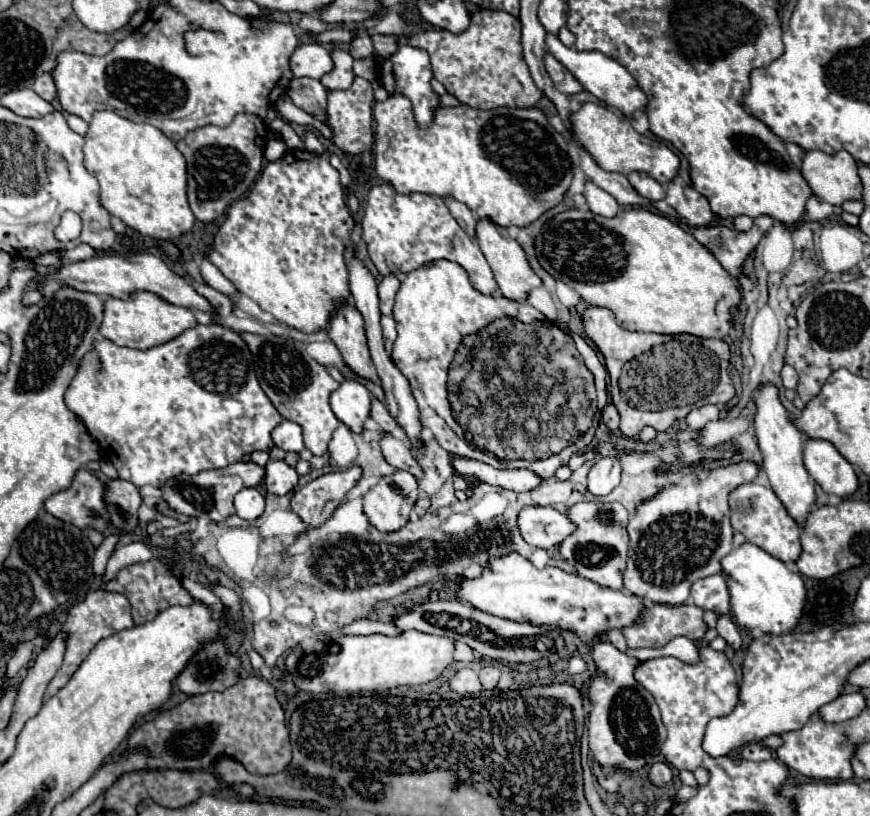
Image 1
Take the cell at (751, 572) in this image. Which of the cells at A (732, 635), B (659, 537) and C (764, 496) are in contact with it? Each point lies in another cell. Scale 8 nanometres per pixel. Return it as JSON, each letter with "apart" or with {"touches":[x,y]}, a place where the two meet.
{"A":{"touches":[734,622]},"B":{"touches":[722,558]},"C":{"touches":[768,552]}}

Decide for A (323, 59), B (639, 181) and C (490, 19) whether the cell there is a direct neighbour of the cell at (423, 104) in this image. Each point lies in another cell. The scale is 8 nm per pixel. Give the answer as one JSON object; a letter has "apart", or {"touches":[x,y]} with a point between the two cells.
{"A":"apart","B":"apart","C":{"touches":[426,51]}}

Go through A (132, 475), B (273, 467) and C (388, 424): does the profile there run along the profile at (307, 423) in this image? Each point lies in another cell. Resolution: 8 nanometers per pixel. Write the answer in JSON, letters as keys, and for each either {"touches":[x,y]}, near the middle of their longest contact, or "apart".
{"A":{"touches":[257,378]},"B":"apart","C":"apart"}

